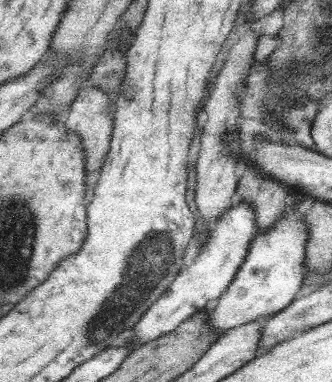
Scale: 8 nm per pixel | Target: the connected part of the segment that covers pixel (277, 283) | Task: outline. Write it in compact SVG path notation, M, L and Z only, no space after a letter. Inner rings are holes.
M288 200L288 207L267 231L259 233L245 254L243 263L237 268L226 290L206 307L208 323L220 336L228 329L255 319L264 319L280 309L303 290L301 281L306 276L304 245L307 243L307 228L303 216L293 212L296 202ZM287 214L293 215L289 220Z

